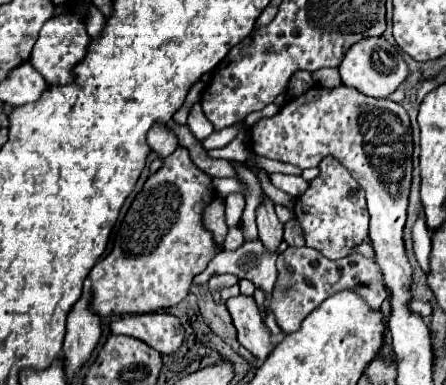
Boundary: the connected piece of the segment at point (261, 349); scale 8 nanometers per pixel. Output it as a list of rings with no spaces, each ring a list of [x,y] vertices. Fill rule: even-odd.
[[[235,296],[229,298],[225,302],[233,324],[237,328],[239,334],[239,342],[251,352],[255,354],[259,360],[265,360],[269,356],[269,352],[275,348],[269,340],[269,330],[263,324],[263,318],[257,310],[257,304],[253,300],[253,296]]]

